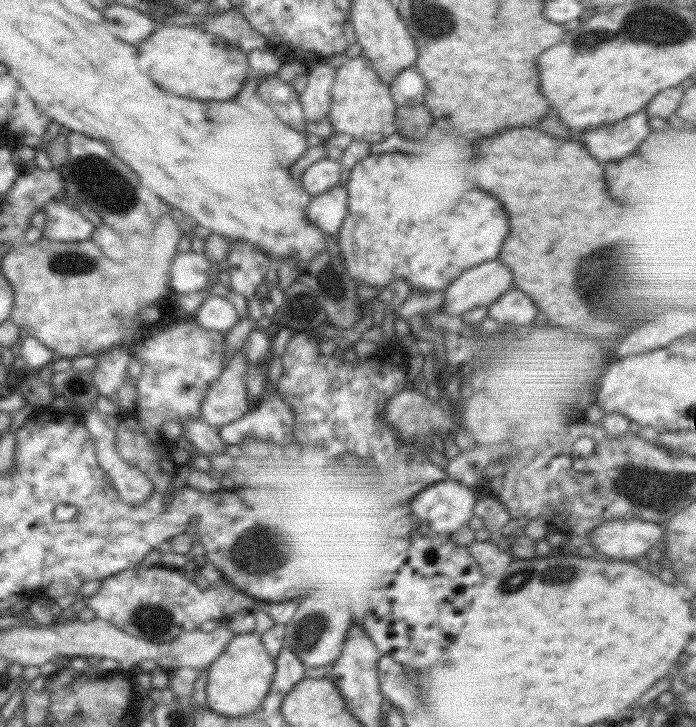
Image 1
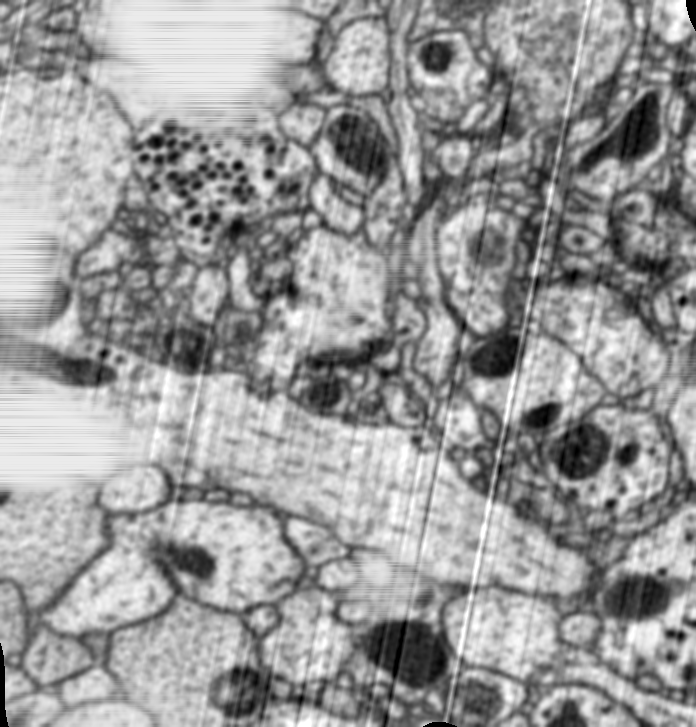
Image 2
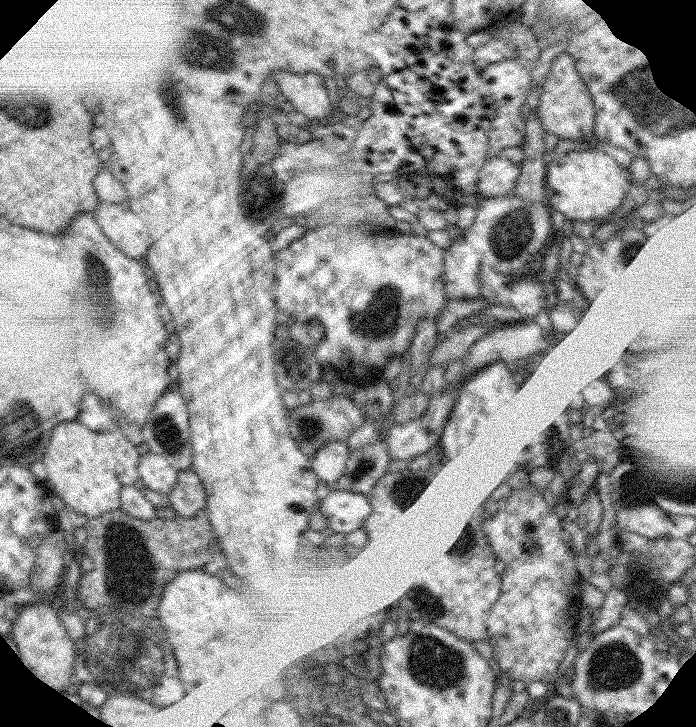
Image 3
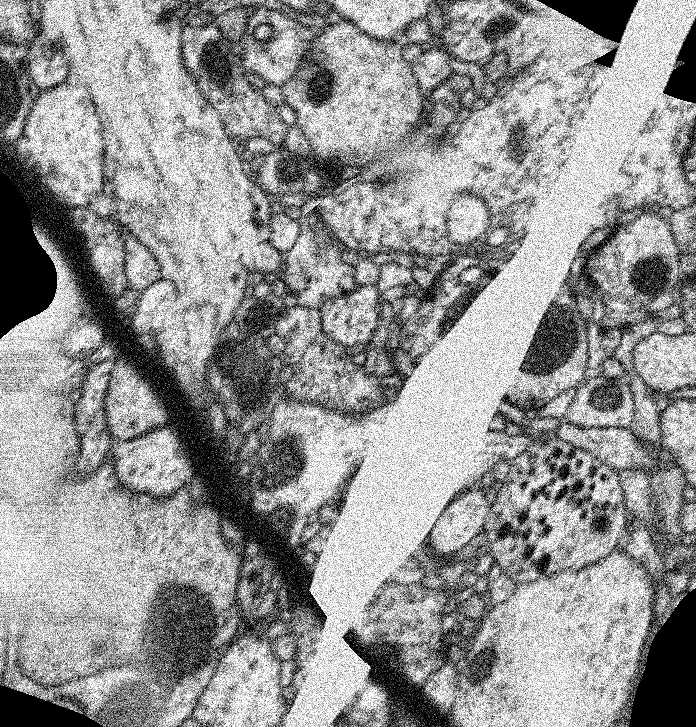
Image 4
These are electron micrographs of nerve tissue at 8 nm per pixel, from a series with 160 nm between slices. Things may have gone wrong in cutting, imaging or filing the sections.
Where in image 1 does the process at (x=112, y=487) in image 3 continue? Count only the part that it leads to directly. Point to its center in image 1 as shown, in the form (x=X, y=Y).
(x=359, y=103)

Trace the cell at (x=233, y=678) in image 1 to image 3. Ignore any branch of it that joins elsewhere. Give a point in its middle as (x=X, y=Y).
(x=581, y=184)

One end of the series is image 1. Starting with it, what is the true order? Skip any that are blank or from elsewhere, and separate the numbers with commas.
1, 4, 2, 3

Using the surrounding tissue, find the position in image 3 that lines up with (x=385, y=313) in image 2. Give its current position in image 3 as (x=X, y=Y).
(x=410, y=362)

